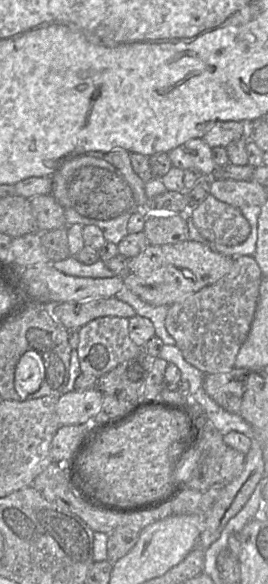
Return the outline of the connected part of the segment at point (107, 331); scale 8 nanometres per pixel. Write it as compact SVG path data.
M105 316L96 318L79 329L76 350L83 373L100 377L142 350L129 337L128 326L129 318Z

